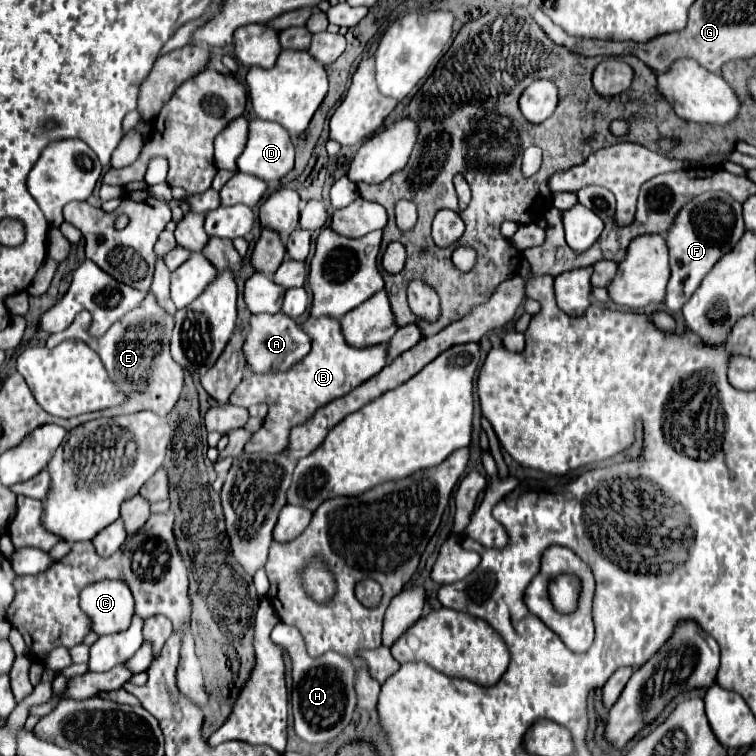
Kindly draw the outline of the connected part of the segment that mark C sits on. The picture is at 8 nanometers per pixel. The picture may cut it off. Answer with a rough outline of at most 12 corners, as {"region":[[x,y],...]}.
{"region":[[104,578],[80,592],[98,636],[126,630],[134,614],[122,580]]}

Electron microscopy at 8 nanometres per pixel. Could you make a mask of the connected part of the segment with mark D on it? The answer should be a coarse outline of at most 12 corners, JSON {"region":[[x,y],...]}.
{"region":[[252,120],[240,172],[266,182],[294,168],[290,134]]}

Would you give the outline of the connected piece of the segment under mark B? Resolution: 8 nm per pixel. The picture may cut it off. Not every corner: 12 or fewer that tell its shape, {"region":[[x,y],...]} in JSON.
{"region":[[310,316],[312,350],[288,372],[246,374],[236,406],[268,406],[244,452],[282,452],[294,426],[388,364]]}

